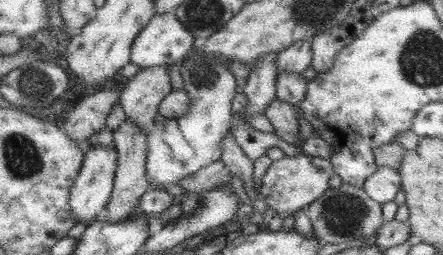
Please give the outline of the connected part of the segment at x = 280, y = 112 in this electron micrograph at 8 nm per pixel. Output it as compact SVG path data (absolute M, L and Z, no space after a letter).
M281 98L274 100L265 115L272 122L275 132L289 143L296 144L300 142L300 120L299 113L292 103L286 102Z

